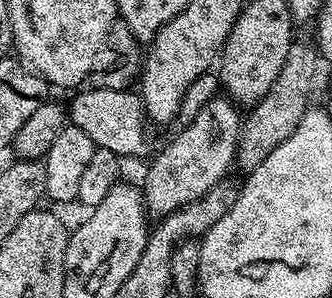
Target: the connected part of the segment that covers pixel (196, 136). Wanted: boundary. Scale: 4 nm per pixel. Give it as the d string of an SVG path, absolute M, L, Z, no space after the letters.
M218 95L207 103L161 149L161 154L149 165L143 184L143 204L154 218L160 219L175 210L189 205L195 199L207 195L215 183L230 176L237 155L237 140L241 130L242 114L228 96Z

